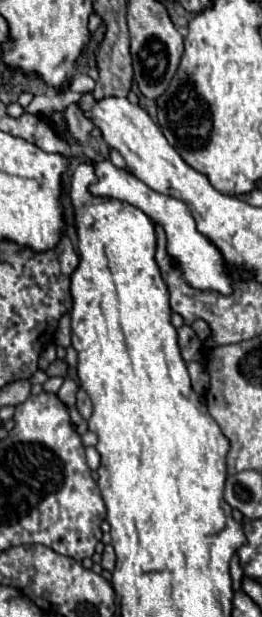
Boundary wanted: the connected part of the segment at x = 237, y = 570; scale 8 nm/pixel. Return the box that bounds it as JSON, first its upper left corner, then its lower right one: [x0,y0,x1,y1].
[231,553,243,591]

